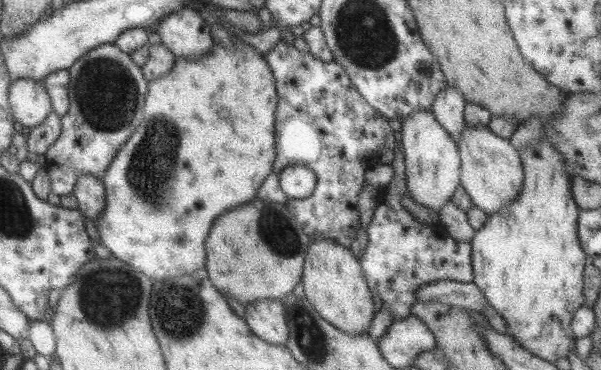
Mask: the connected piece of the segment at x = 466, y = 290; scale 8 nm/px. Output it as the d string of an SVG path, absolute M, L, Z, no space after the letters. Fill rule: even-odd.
M436 280L426 282L416 290L416 301L438 301L446 305L462 307L480 313L484 306L489 306L480 289L472 281L469 283L454 280Z

